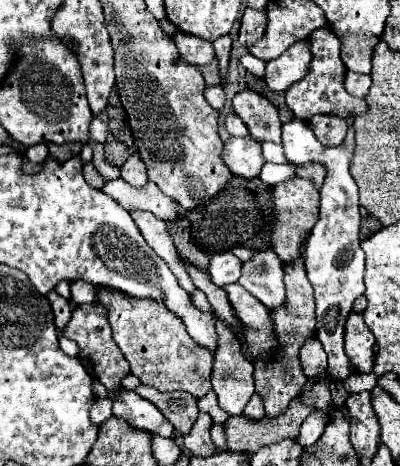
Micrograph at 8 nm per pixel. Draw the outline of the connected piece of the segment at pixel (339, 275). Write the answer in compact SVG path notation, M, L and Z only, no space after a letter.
M292 120L282 126L282 146L290 164L318 162L326 168L326 178L320 190L320 214L306 244L304 264L308 278L316 294L316 338L322 342L328 354L328 372L336 380L344 380L350 370L350 360L344 352L346 318L352 312L352 304L364 294L364 250L360 248L360 212L358 212L358 186L350 174L350 162L356 150L354 126L348 126L348 134L340 146L324 146L312 138L312 130L304 120Z

